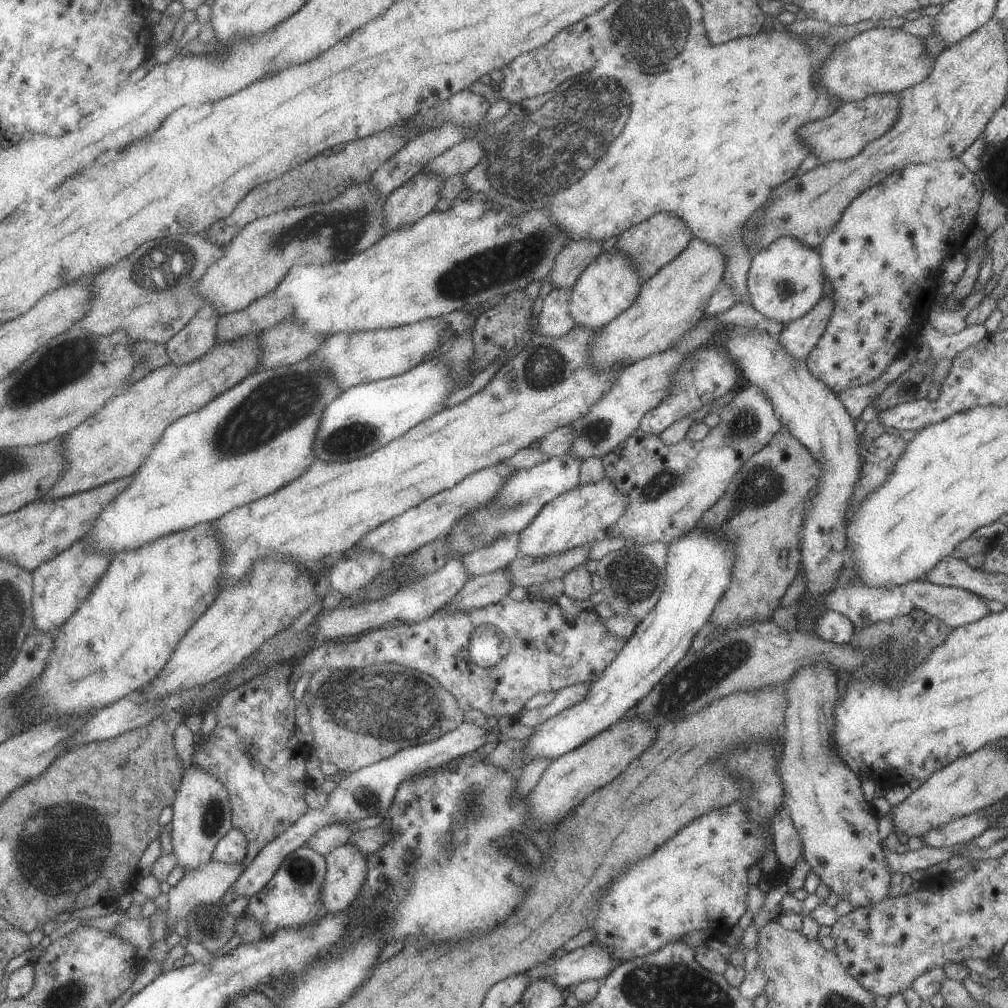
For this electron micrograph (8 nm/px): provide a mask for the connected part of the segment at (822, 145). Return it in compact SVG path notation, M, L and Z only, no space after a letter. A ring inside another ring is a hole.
M899 94L867 95L859 101L844 102L825 118L806 122L798 128L799 138L809 144L811 152L821 158L821 163L850 159L859 154L868 142L885 134L895 124L899 109Z

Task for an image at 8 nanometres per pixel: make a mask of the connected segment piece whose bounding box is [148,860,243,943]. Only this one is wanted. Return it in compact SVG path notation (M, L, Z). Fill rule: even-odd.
M213 860L199 865L197 868L184 872L184 875L174 886L170 886L168 892L168 908L161 913L158 909L148 918L152 926L152 943L162 939L166 929L173 929L173 923L179 918L186 918L188 912L196 906L210 905L219 901L227 888L237 880L242 873L243 866L240 864L228 865Z

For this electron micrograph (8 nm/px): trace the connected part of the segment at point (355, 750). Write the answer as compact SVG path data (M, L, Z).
M375 663L362 669L332 671L314 694L308 713L313 733L312 754L315 754L321 763L330 762L347 774L389 758L405 747L437 740L466 721L466 714L459 708L455 697L432 676L393 663Z

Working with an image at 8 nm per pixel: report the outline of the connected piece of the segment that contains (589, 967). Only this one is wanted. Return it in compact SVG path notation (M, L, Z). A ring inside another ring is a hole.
M588 943L566 952L559 958L547 959L530 968L525 974L528 981L536 978L551 979L562 989L572 988L577 983L593 979L601 982L619 964L606 946Z

